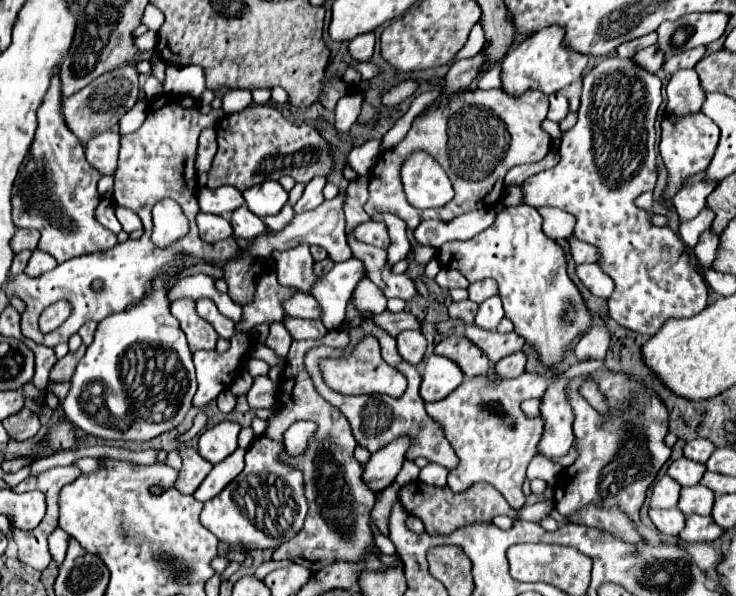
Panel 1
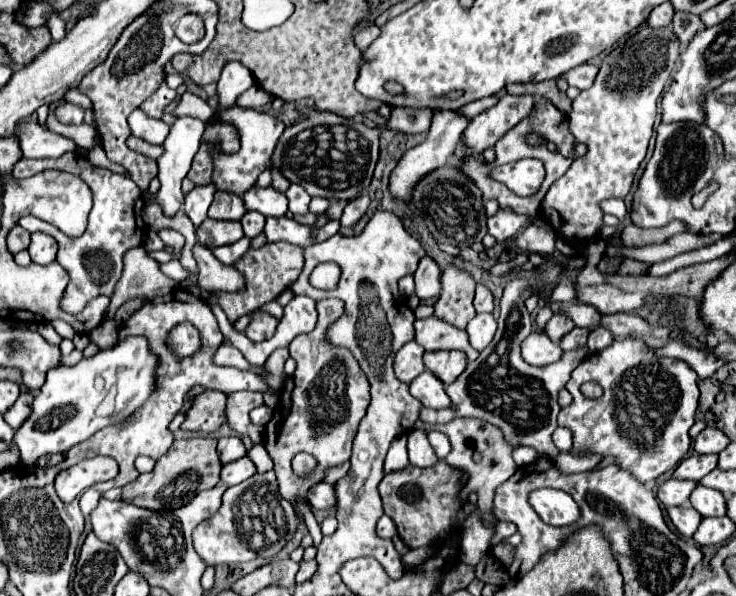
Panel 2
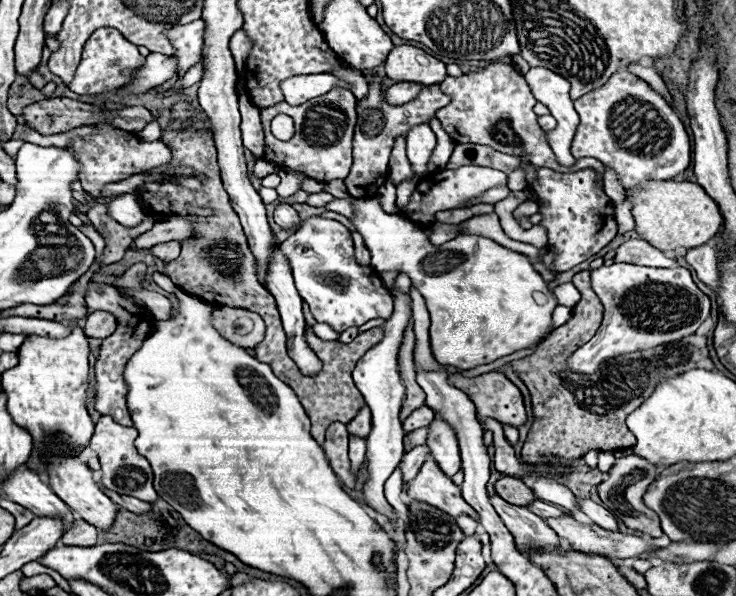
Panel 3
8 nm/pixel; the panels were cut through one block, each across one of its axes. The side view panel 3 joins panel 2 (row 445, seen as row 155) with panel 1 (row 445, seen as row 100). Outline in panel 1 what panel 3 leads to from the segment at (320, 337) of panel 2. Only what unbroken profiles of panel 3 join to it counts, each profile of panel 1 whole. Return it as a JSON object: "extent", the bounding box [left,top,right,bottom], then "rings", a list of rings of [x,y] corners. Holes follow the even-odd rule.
{"extent":[264,330,384,572],"rings":[[[328,330],[326,336],[322,336],[320,340],[292,342],[290,352],[286,356],[284,372],[280,378],[278,410],[266,420],[268,428],[264,436],[280,444],[284,444],[282,434],[292,422],[310,420],[310,422],[316,422],[318,426],[304,454],[294,458],[284,450],[278,456],[282,464],[302,470],[306,500],[310,510],[298,536],[280,544],[280,548],[276,548],[272,558],[302,562],[312,572],[318,572],[324,564],[332,564],[332,560],[366,560],[366,570],[380,570],[384,568],[384,564],[376,560],[376,552],[372,552],[374,542],[372,542],[372,530],[370,530],[370,512],[374,508],[376,496],[368,490],[368,486],[364,486],[360,478],[362,466],[356,462],[352,454],[356,448],[356,440],[350,432],[350,424],[338,408],[334,408],[320,394],[316,394],[308,372],[304,372],[306,352],[310,350],[310,346],[320,346],[320,344],[344,348],[348,346],[348,334],[344,330]]]}

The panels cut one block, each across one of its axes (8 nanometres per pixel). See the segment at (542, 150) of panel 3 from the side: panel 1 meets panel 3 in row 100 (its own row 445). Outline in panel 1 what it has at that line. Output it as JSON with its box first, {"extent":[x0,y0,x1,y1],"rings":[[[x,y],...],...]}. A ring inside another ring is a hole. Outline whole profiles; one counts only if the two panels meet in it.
{"extent":[426,364,548,510],"rings":[[[490,364],[488,374],[464,380],[448,398],[426,404],[428,414],[444,426],[446,438],[458,456],[458,466],[448,474],[448,486],[454,492],[464,492],[476,480],[484,480],[492,484],[514,510],[524,506],[522,484],[530,460],[538,454],[536,446],[544,430],[544,420],[542,416],[528,418],[520,404],[528,398],[542,398],[546,388],[548,380],[534,372],[522,372],[512,380],[498,380],[494,364]]]}

